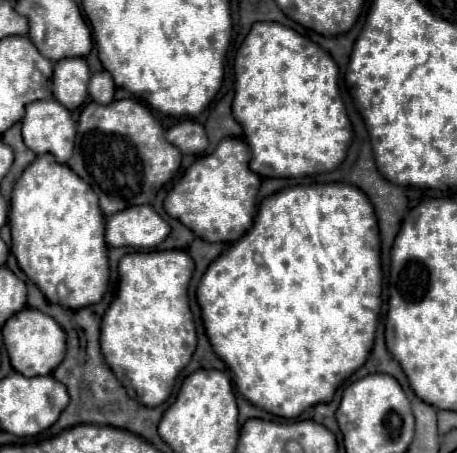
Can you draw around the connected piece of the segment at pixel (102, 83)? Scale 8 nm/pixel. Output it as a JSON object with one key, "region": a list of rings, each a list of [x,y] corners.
{"region":[[[99,71],[91,77],[89,81],[89,95],[95,103],[107,105],[113,101],[113,93],[115,93],[115,83],[111,81],[111,75],[107,71]]]}

